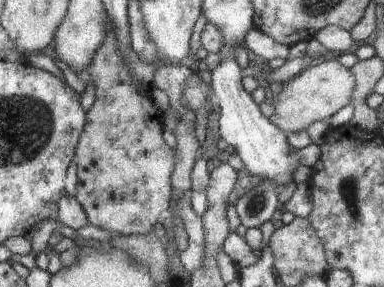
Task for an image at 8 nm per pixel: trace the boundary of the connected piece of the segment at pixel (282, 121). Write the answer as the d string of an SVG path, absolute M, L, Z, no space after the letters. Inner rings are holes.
M338 60L315 62L284 84L278 94L279 100L273 103L275 111L270 120L286 134L291 131L307 130L311 122L318 120L326 122L343 106L349 105L356 86L357 77L354 72L341 65Z

